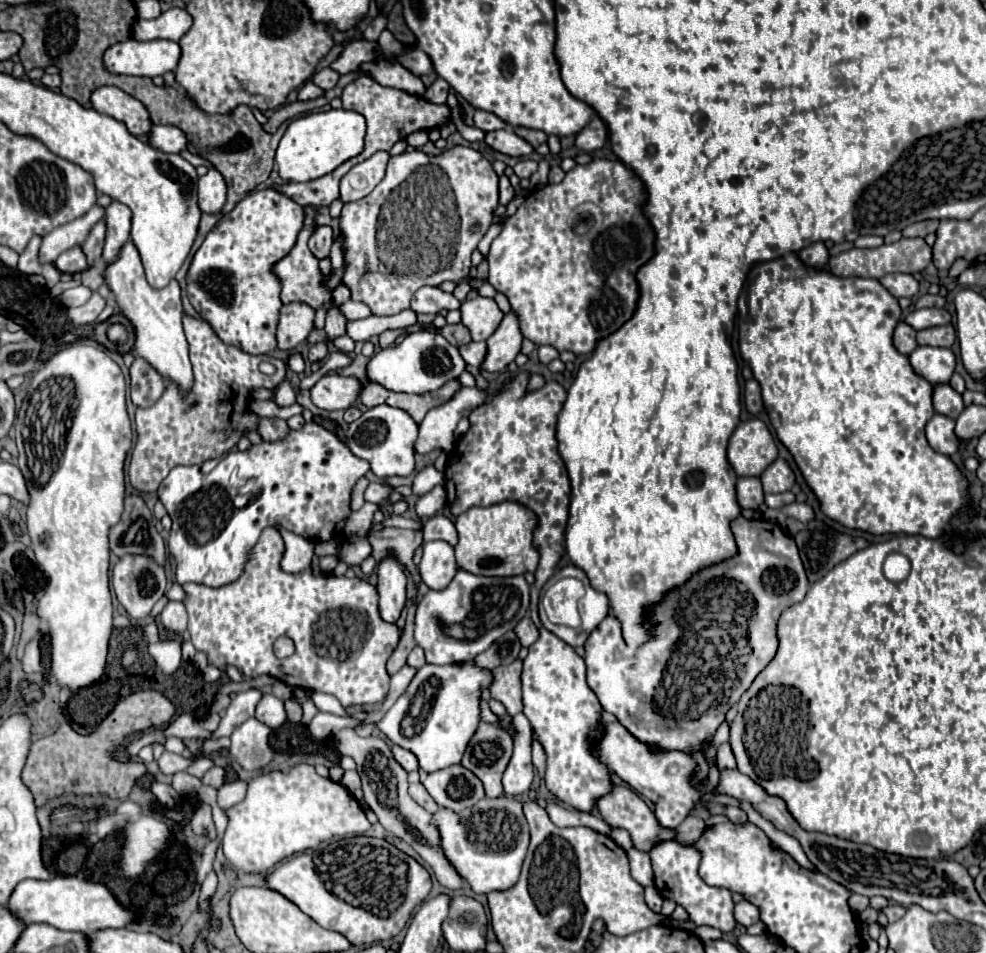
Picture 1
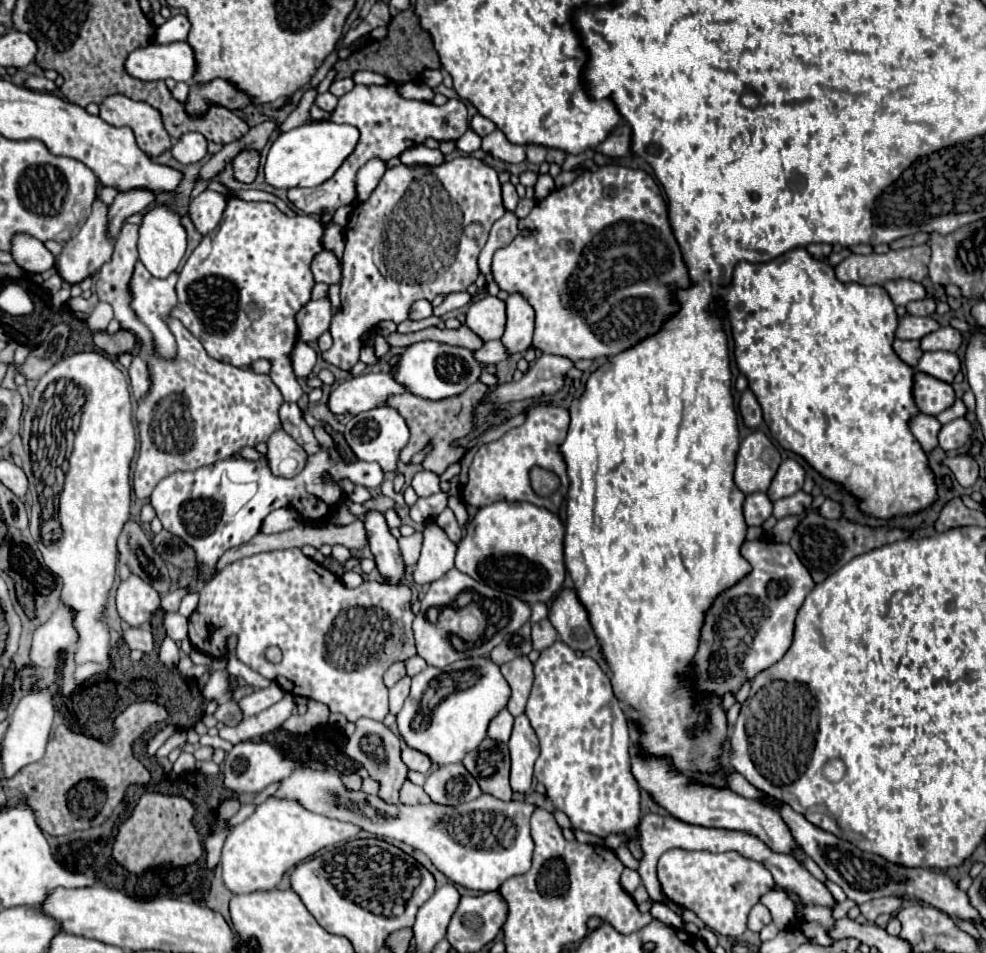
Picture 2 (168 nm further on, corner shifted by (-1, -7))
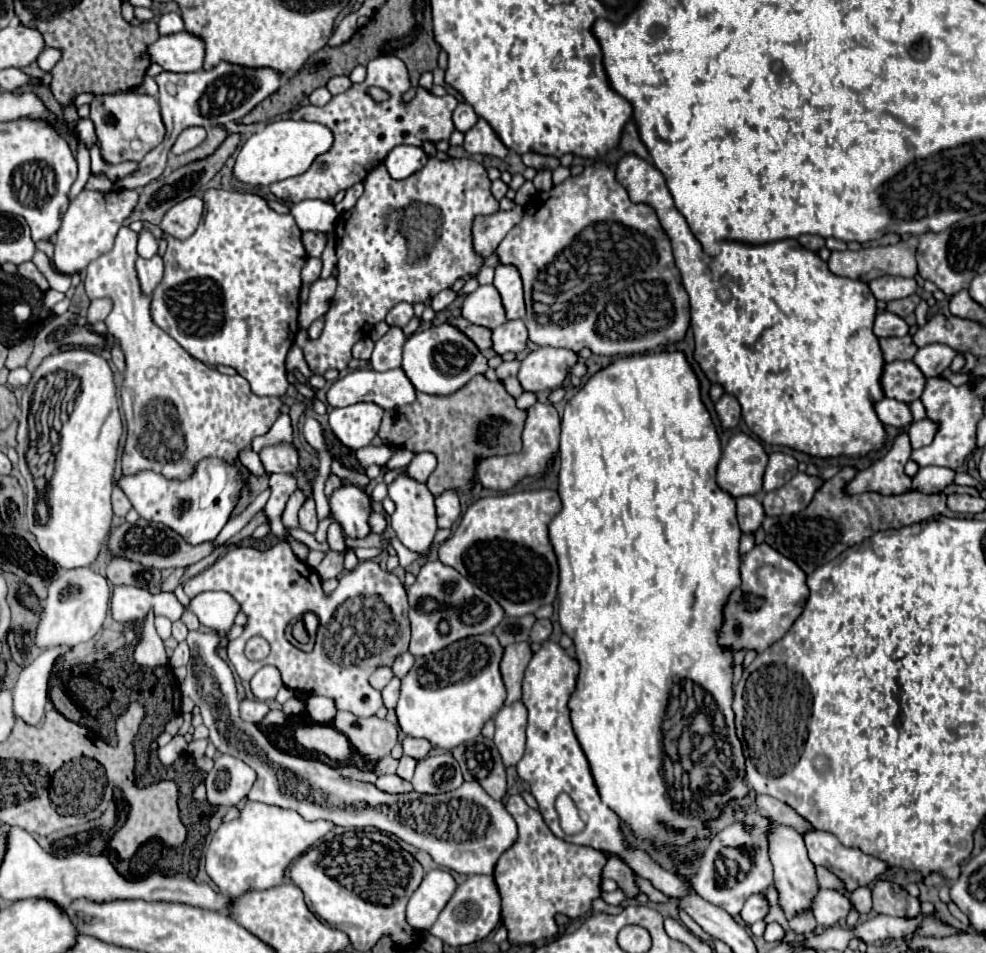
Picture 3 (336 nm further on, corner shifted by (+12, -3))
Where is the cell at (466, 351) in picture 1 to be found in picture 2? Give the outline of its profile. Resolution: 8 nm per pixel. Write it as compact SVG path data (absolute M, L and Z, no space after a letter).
M487 341L483 343L481 349L475 351L475 359L479 361L481 367L489 367L489 365L497 365L499 361L507 359L507 351L503 351L503 345L499 341Z

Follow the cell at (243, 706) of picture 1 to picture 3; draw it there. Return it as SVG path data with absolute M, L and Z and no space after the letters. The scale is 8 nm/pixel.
M266 665L262 667L250 681L250 687L252 687L252 693L260 699L260 701L268 701L268 699L274 699L278 689L282 687L282 677L280 677L280 671L272 665Z

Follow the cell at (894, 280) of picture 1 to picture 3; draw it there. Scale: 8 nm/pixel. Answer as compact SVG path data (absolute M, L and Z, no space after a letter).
M884 275L868 283L870 291L874 293L876 299L880 301L892 301L892 299L904 299L912 293L916 293L916 281L906 279L906 277L892 277Z

